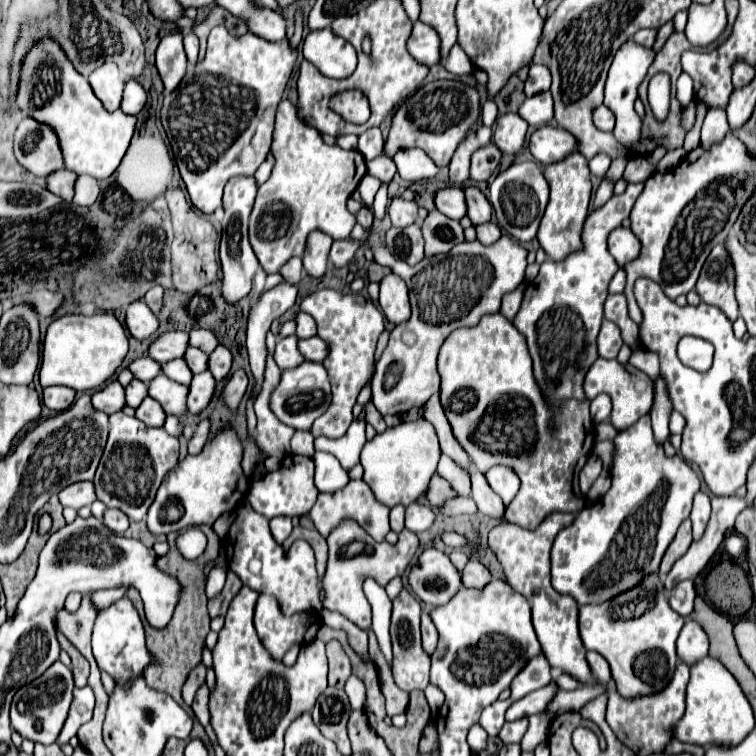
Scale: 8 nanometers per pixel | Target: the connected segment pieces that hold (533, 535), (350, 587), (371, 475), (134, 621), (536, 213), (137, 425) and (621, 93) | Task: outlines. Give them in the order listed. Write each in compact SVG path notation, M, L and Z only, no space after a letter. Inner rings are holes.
M554 513L554 515L548 515L534 531L520 529L520 525L512 525L510 521L500 521L488 535L488 547L492 549L498 563L502 565L510 587L522 593L530 601L532 621L534 621L534 629L542 645L544 657L550 661L552 667L558 667L564 673L570 673L582 683L590 683L594 681L594 677L586 663L586 649L580 641L578 605L576 601L572 601L572 597L564 597L556 593L556 589L552 589L552 583L550 583L552 541L556 539L556 533L568 527L574 519L576 519L576 513Z
M340 521L336 529L328 535L328 547L330 547L330 557L328 557L328 569L322 581L322 589L326 591L324 607L342 613L348 617L352 623L356 623L360 629L370 629L372 623L372 609L368 603L364 603L364 593L362 593L362 581L364 577L374 577L380 585L386 585L390 579L402 575L406 567L410 565L412 557L416 555L420 541L412 531L404 528L399 533L398 543L392 545L388 541L376 543L356 521ZM348 547L362 547L356 555L348 557Z
M418 419L412 423L400 423L396 427L386 429L384 433L376 435L368 441L362 449L360 463L364 467L364 481L374 491L374 497L388 505L410 505L414 503L420 493L428 487L428 481L436 473L442 449L438 443L436 429L430 421Z
M122 597L120 601L110 605L106 611L102 611L96 617L96 625L92 633L92 651L100 671L108 673L122 689L128 689L128 685L132 685L136 677L144 675L144 669L152 663L154 657L144 643L142 621L128 597Z
M534 161L514 163L506 171L498 173L498 177L490 185L490 203L494 209L494 219L504 229L504 233L522 243L532 241L536 237L540 219L548 203L548 183L538 163Z
M122 411L112 413L108 443L100 459L100 469L94 477L96 497L106 507L116 507L124 511L130 521L142 521L156 497L164 475L178 465L178 451L178 439L168 435L166 429L146 427L140 419L130 417Z
M628 39L616 53L614 63L608 71L608 79L606 79L606 87L604 87L604 105L616 115L616 127L614 127L614 135L620 143L630 141L630 145L636 145L636 141L640 141L640 129L642 129L642 119L636 115L634 111L634 101L638 99L638 87L644 81L648 67L654 61L656 51L648 49L640 43L636 43L634 39Z

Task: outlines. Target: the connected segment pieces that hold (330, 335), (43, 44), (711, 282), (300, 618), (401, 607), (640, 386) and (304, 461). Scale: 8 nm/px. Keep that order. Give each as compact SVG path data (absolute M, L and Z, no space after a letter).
M320 289L308 295L300 307L316 319L318 335L330 343L330 353L322 365L328 369L332 383L332 405L314 421L312 435L338 439L352 423L352 407L356 403L358 391L372 379L374 349L380 333L384 331L384 313L372 301L364 299L362 293L340 293L334 289Z
M52 39L40 41L26 57L16 103L26 115L56 129L66 169L78 175L92 175L100 181L118 169L138 121L120 109L108 113L100 99L94 97L88 81L72 67L64 51Z
M712 261L704 263L700 279L696 283L696 291L704 303L720 307L722 313L726 313L726 317L730 321L738 319L738 305L736 305L734 287L728 287L726 277L718 277L718 271L712 271Z
M260 595L254 625L272 659L282 661L292 645L304 645L318 635L322 617L316 613L294 613L292 617L284 617L284 613L280 613L280 603L274 597Z
M406 589L400 591L400 595L392 601L392 649L394 649L394 681L402 691L414 691L414 689L426 689L430 685L428 673L430 673L430 655L424 653L424 647L420 645L420 601L410 595Z
M600 357L588 371L586 381L584 381L584 391L588 399L594 399L600 393L610 395L612 401L612 411L610 414L610 422L618 431L632 427L642 415L646 415L650 411L650 377L646 373L642 373L640 369L628 365L618 363L616 359L604 359Z
M288 455L282 463L280 469L274 473L266 473L264 477L260 477L258 481L254 481L254 485L250 487L248 493L248 501L254 507L256 513L272 519L278 515L286 515L286 517L300 517L304 513L308 513L316 501L318 495L318 487L314 485L314 461L310 457L294 457Z

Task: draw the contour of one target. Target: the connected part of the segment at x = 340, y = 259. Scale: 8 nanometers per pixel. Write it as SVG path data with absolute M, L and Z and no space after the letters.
M356 239L334 241L332 251L330 251L330 259L334 261L336 267L346 267L360 247L362 247L362 241L356 241Z

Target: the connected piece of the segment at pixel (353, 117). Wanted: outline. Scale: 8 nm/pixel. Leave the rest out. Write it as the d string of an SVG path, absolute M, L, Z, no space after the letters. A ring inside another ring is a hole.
M356 89L336 93L336 97L328 97L328 99L324 99L324 103L334 113L342 115L344 121L348 121L348 123L366 123L370 117L368 99Z

